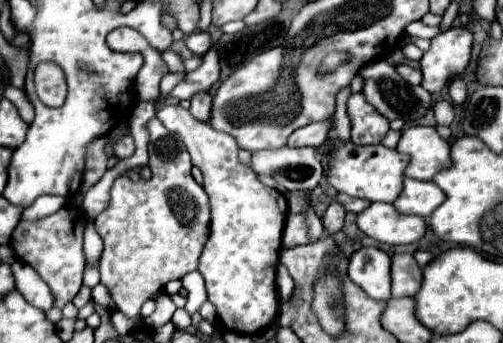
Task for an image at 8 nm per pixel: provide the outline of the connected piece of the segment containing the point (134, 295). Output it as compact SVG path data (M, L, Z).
M153 117L147 123L147 131L149 131L149 167L153 171L151 181L141 179L133 183L126 174L117 177L111 187L111 205L95 219L95 229L105 243L99 261L101 283L107 287L111 299L115 301L115 307L131 319L137 319L141 305L147 299L151 299L155 293L163 291L169 281L183 279L187 273L197 269L199 257L209 239L209 221L211 221L209 197L205 189L191 175L191 157L183 141L179 141L179 137L167 131L157 117Z

